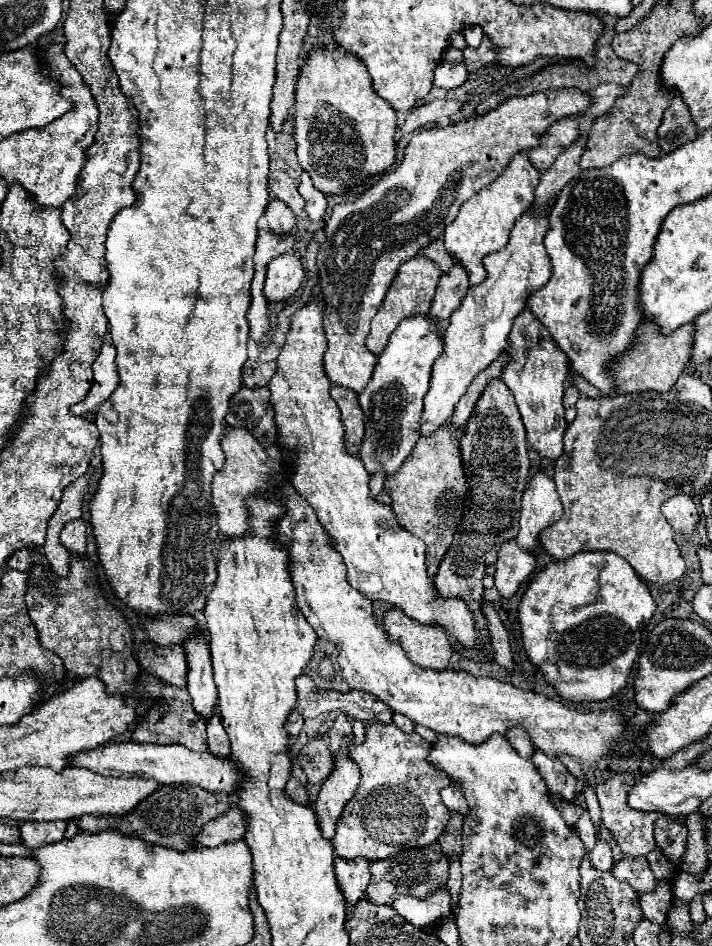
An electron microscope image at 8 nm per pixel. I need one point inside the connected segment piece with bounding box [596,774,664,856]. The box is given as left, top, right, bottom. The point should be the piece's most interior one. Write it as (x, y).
(634, 831)

